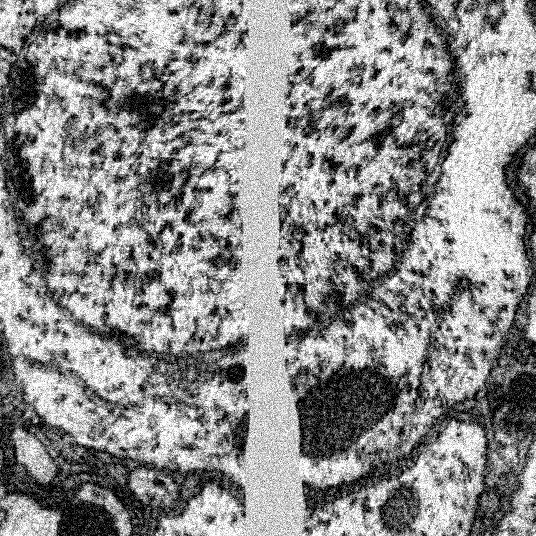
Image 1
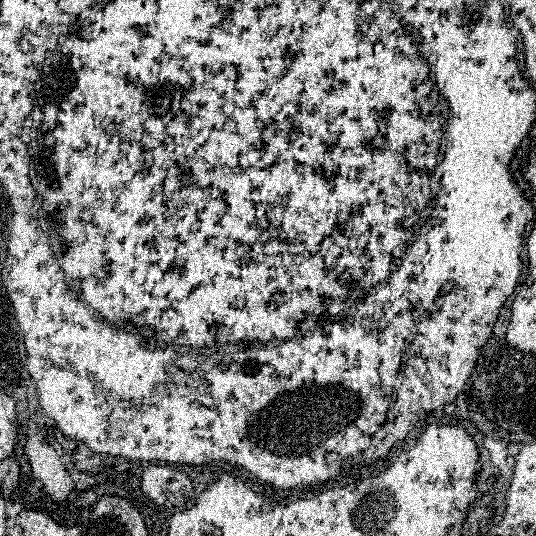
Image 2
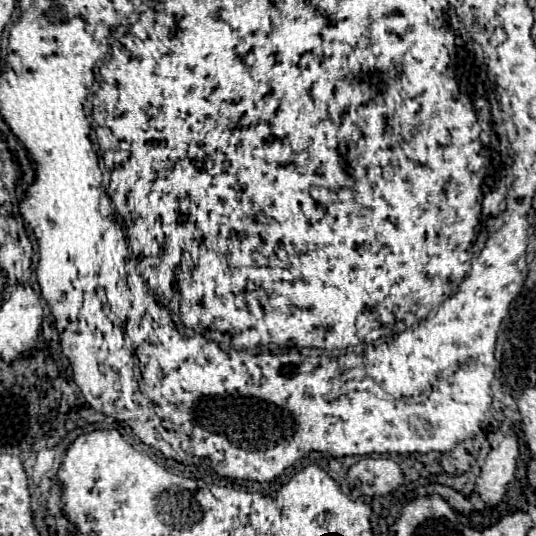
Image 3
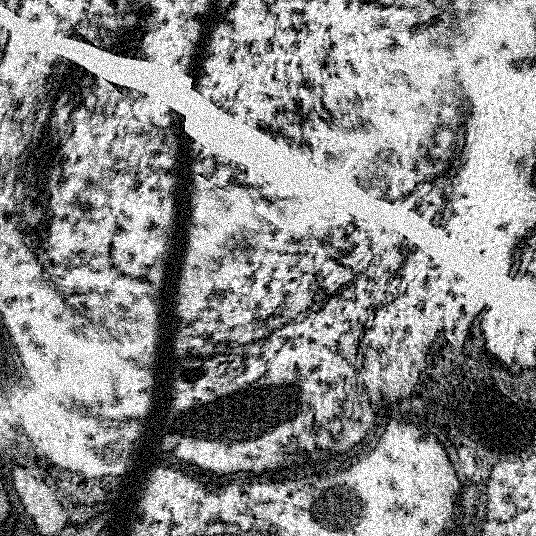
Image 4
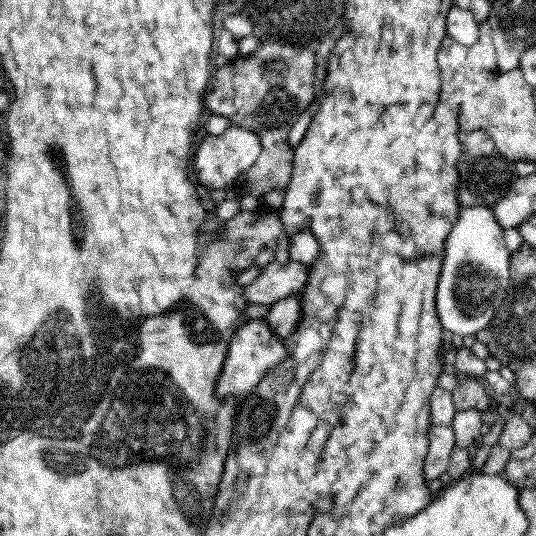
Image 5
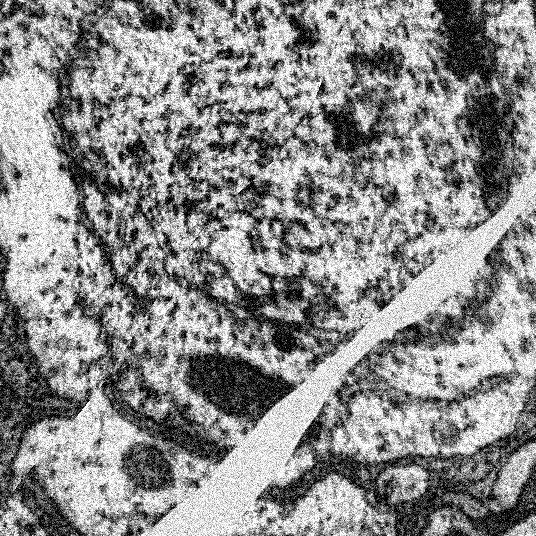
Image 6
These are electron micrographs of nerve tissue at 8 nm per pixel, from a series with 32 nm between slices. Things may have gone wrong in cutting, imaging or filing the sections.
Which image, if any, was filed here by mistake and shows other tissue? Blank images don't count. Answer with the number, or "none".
5

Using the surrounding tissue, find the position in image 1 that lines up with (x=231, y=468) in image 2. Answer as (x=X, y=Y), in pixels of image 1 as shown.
(x=215, y=476)

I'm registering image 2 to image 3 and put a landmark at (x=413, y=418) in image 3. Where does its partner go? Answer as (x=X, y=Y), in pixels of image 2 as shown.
(x=123, y=422)

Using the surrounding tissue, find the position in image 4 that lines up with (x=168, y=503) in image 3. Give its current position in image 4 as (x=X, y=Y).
(x=349, y=506)

